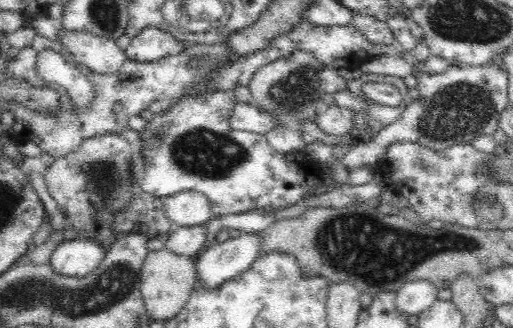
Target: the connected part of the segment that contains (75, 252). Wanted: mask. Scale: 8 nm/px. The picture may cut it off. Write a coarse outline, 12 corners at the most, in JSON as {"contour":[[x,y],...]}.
{"contour":[[68,236],[48,263],[61,276],[81,278],[101,264],[103,249]]}

